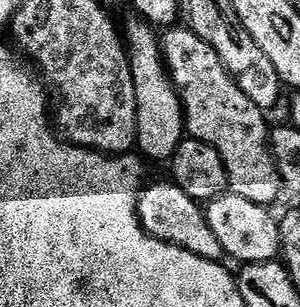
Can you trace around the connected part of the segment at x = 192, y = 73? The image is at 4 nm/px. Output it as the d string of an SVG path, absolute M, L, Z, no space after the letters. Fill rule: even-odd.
M178 25L167 30L160 42L166 70L182 99L189 138L204 141L220 153L230 178L229 190L233 194L248 197L248 201L256 201L262 207L274 205L278 194L284 191L284 184L274 160L272 127L266 124L267 116L230 76L216 49L194 31L182 27Z

